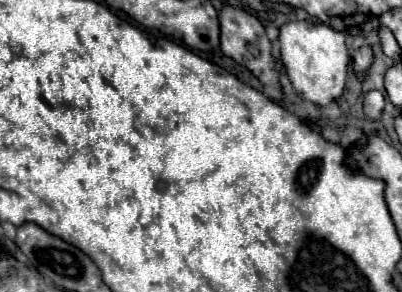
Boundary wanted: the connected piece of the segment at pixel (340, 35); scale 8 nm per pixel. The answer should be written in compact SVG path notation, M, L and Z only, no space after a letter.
M301 20L289 22L281 28L279 34L281 42L281 56L289 74L291 84L295 90L319 106L327 106L333 98L343 94L347 66L349 66L349 52L347 52L347 32L335 30L321 22Z

